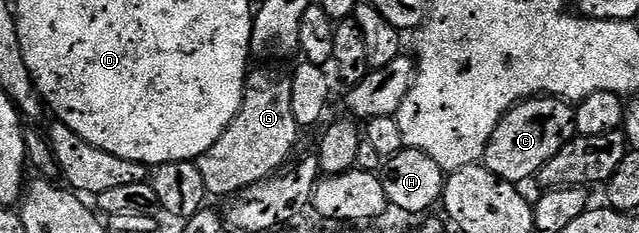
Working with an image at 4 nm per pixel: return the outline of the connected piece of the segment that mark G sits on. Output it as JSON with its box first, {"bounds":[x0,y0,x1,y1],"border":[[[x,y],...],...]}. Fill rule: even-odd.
{"bounds":[196,66,299,196],"border":[[[272,66],[250,70],[245,76],[245,100],[237,110],[237,116],[227,129],[196,160],[203,173],[203,185],[210,196],[236,196],[251,185],[263,182],[286,166],[285,158],[293,151],[299,128],[295,113],[291,113],[291,78],[281,71],[272,71]]]}

